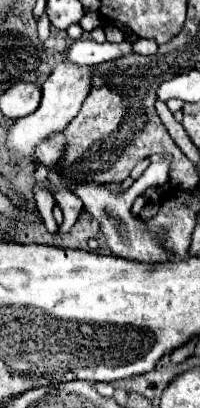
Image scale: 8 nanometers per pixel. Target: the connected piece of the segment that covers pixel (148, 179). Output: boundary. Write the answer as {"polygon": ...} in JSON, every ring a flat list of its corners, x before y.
{"polygon":[[164,158,160,162,152,162,144,170,144,174,122,194,112,194,108,190,108,186,72,186,72,192,84,202,84,208,100,222,112,254,116,254,120,258,136,260,136,262,164,262,164,260,172,260,174,258,164,248,160,248,160,244,156,242,154,236,148,234,148,230,142,224,142,220,134,218,130,214,130,208,132,208,134,200,140,194,144,194,144,190,148,190,150,187,160,187,169,182,170,176,168,176,168,172,170,172,170,164,172,164,172,158]]}

